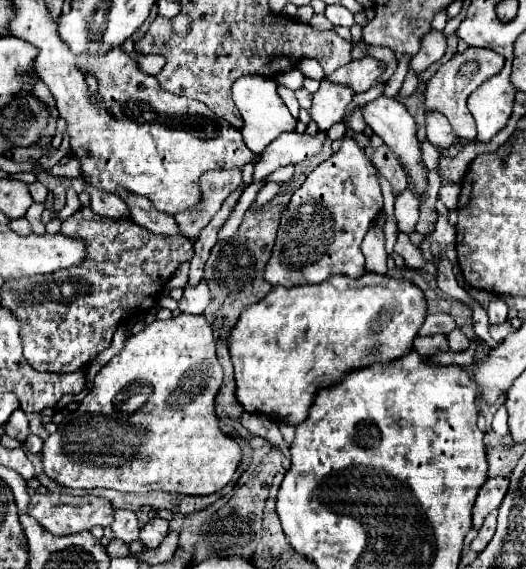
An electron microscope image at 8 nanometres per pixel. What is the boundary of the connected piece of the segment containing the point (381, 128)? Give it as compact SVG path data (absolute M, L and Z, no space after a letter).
M377 97L373 99L371 103L367 103L363 109L363 119L367 123L367 127L379 135L383 139L383 143L387 147L391 147L397 155L397 159L403 163L403 167L407 169L409 177L413 179L415 187L419 189L417 193L417 199L423 199L423 193L427 189L427 179L425 179L425 173L423 173L423 167L421 167L421 151L419 151L419 141L415 137L415 119L409 115L409 111L405 109L405 105L397 99L387 99L387 97Z

